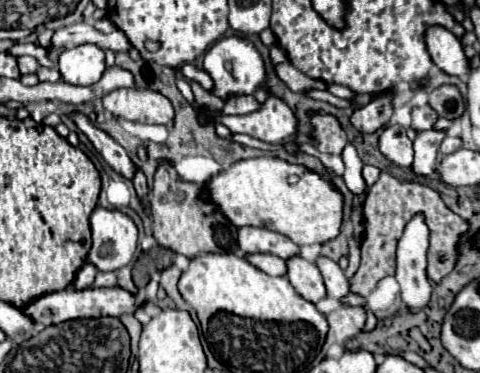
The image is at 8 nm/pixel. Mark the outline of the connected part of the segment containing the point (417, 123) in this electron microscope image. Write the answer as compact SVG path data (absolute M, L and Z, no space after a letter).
M430 105L412 109L412 129L414 129L414 131L432 129L436 121L438 121L438 113L436 113Z

